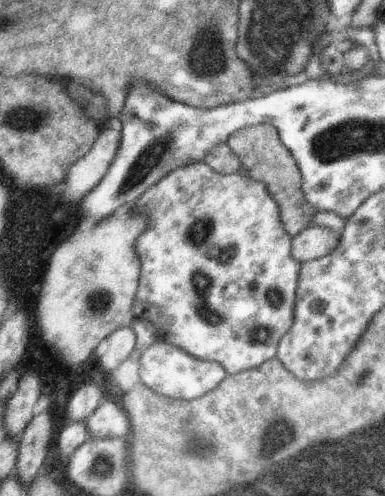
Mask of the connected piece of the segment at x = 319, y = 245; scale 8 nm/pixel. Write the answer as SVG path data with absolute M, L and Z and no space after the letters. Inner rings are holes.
M312 224L292 237L292 255L300 264L325 257L339 245L340 239L330 228Z

